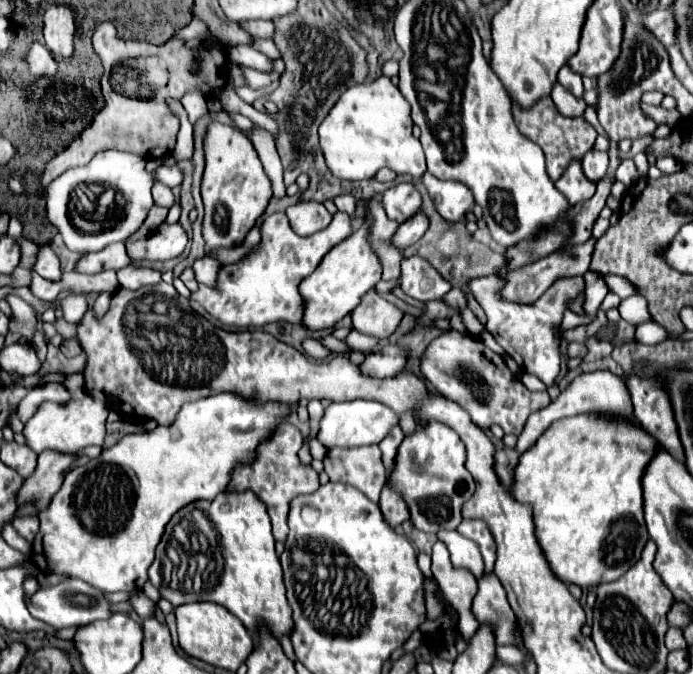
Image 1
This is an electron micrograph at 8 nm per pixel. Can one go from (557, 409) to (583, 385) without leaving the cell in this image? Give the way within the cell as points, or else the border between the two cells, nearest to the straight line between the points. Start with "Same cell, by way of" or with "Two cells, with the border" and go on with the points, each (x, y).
Same cell, by way of (557, 407)

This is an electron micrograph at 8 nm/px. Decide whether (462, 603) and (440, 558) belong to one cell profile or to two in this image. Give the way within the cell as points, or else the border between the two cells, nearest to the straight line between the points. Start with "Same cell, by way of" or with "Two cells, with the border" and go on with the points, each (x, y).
Same cell, by way of (464, 601)

